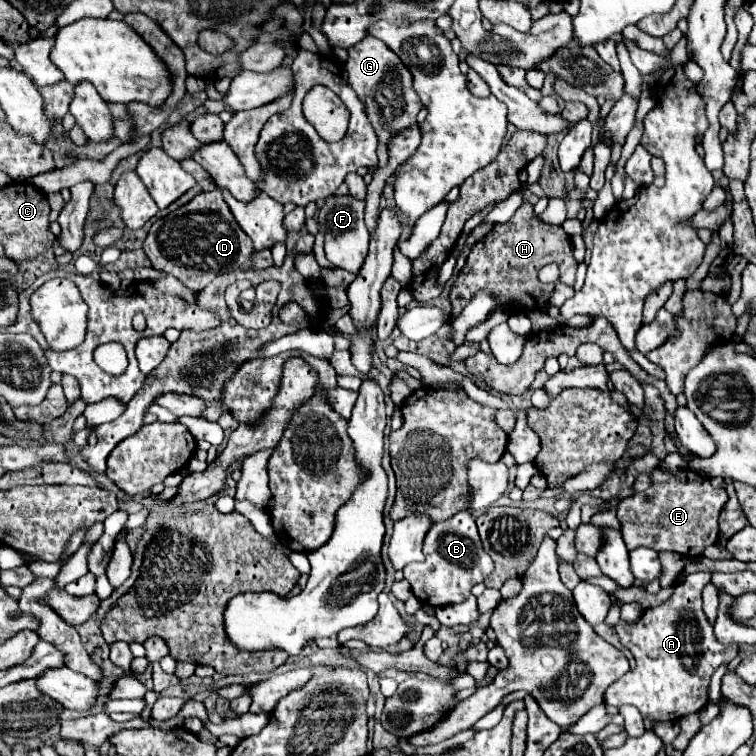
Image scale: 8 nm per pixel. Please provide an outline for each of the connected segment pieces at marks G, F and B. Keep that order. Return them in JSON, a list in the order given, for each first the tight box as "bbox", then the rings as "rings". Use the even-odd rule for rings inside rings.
[{"bbox":[348,35,422,145],"rings":[[[366,35],[358,45],[348,49],[348,83],[358,93],[358,99],[366,105],[368,121],[372,123],[372,129],[376,131],[376,137],[382,145],[388,145],[394,135],[404,131],[406,127],[416,123],[416,115],[422,109],[420,97],[414,93],[412,87],[412,73],[402,65],[390,65],[394,57],[394,63],[398,61],[394,53],[386,45],[382,45],[380,39]]]},{"bbox":[318,193,370,273],"rings":[[[348,193],[348,195],[326,197],[322,209],[318,211],[318,227],[320,227],[320,233],[324,233],[326,259],[332,265],[342,267],[352,273],[358,273],[358,269],[362,267],[364,257],[368,253],[370,233],[364,225],[364,207],[366,207],[366,203],[362,199],[356,199],[354,195]]]},{"bbox":[404,511,494,607],"rings":[[[460,511],[454,517],[430,527],[424,539],[424,561],[418,565],[406,565],[404,579],[410,583],[412,593],[424,605],[438,607],[462,603],[464,599],[468,599],[472,585],[484,581],[484,577],[490,575],[492,569],[494,563],[480,543],[478,529],[470,511]]]}]

